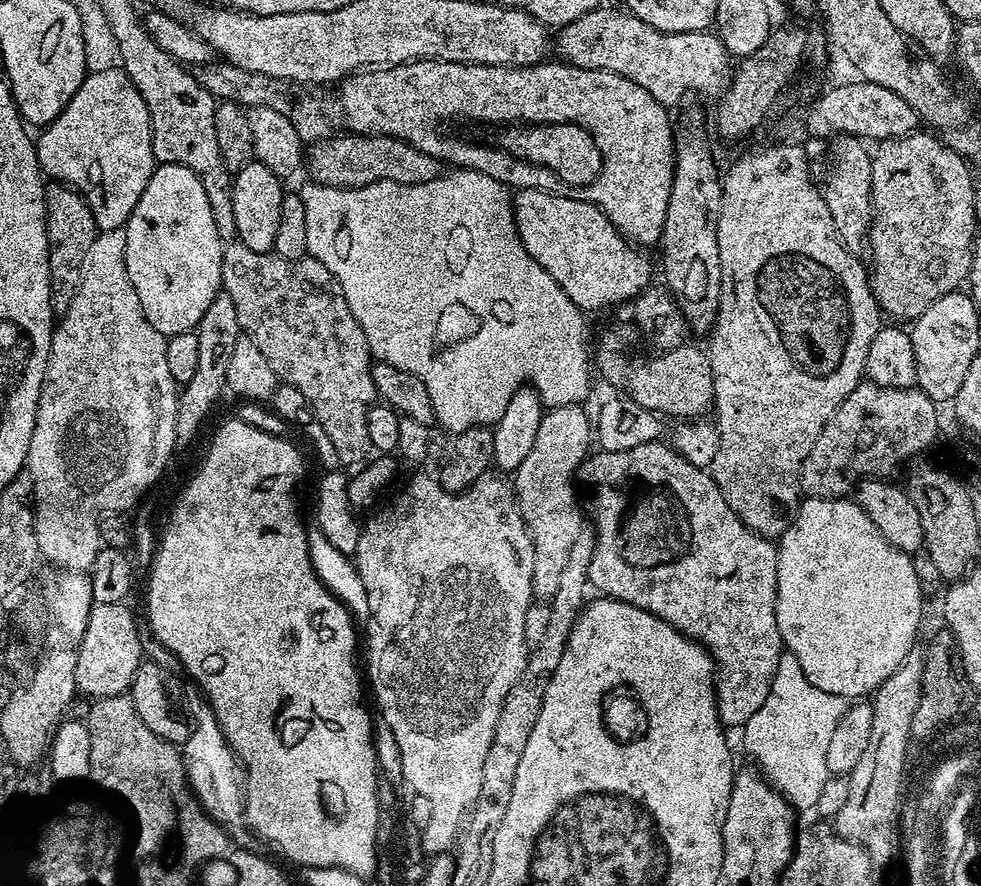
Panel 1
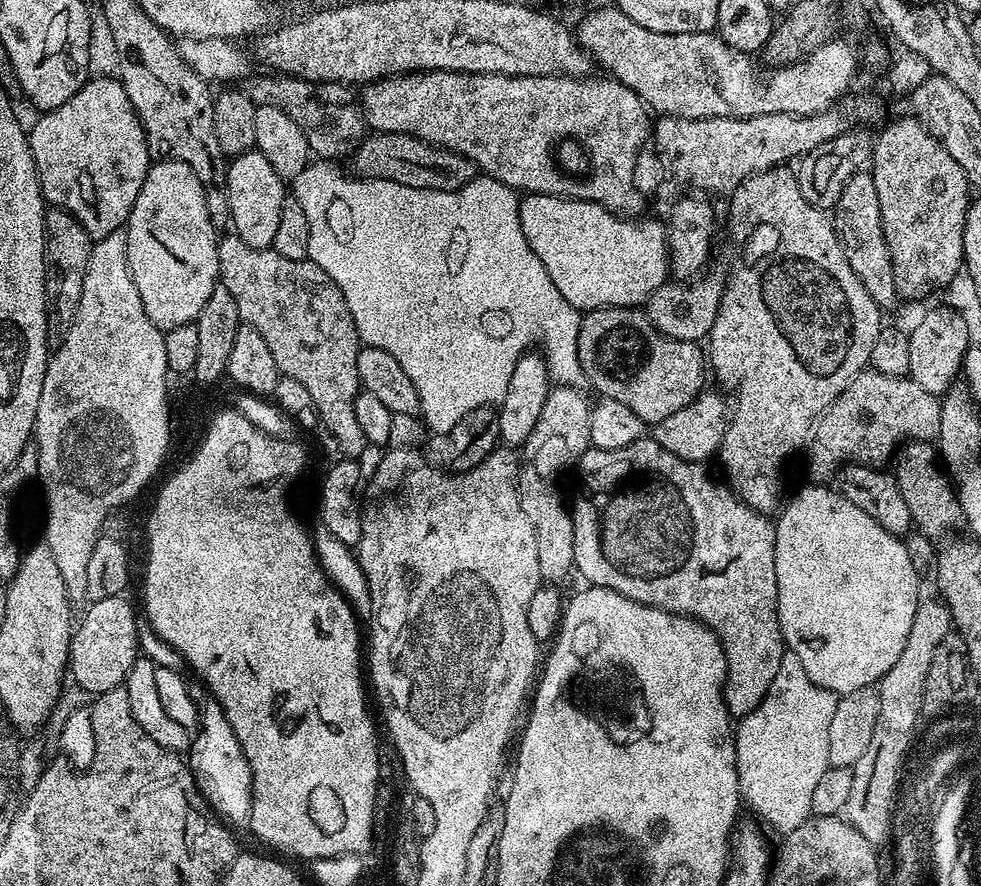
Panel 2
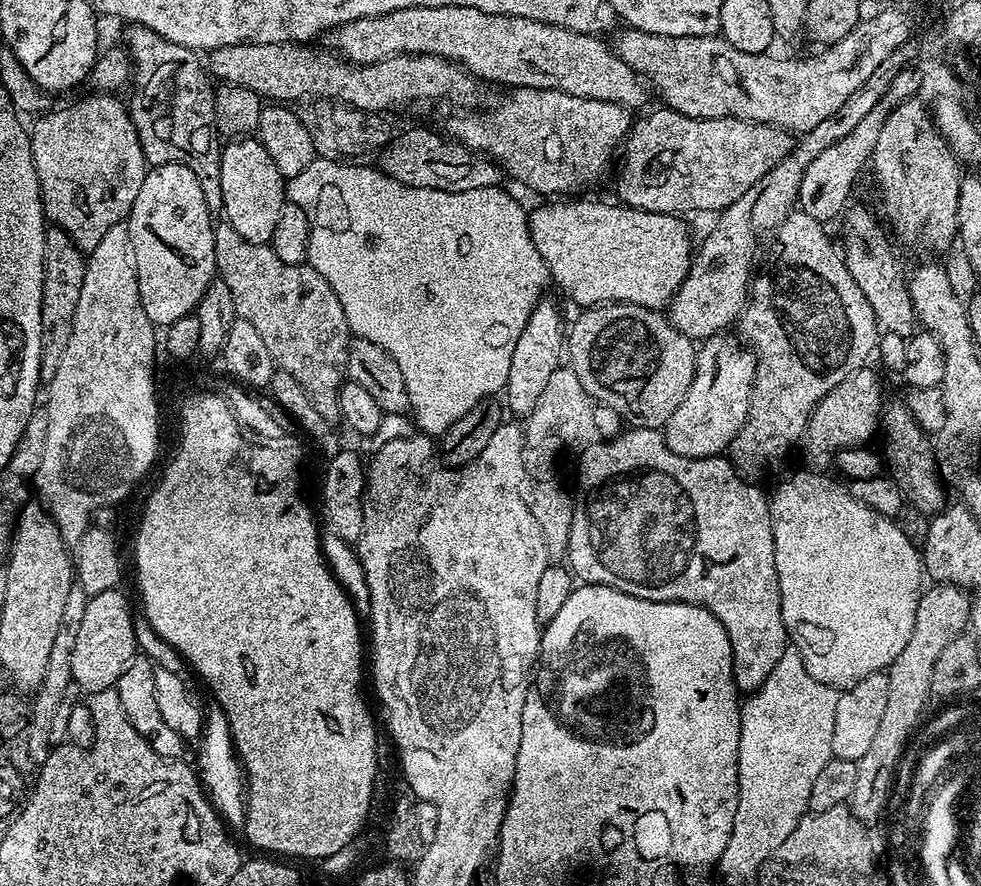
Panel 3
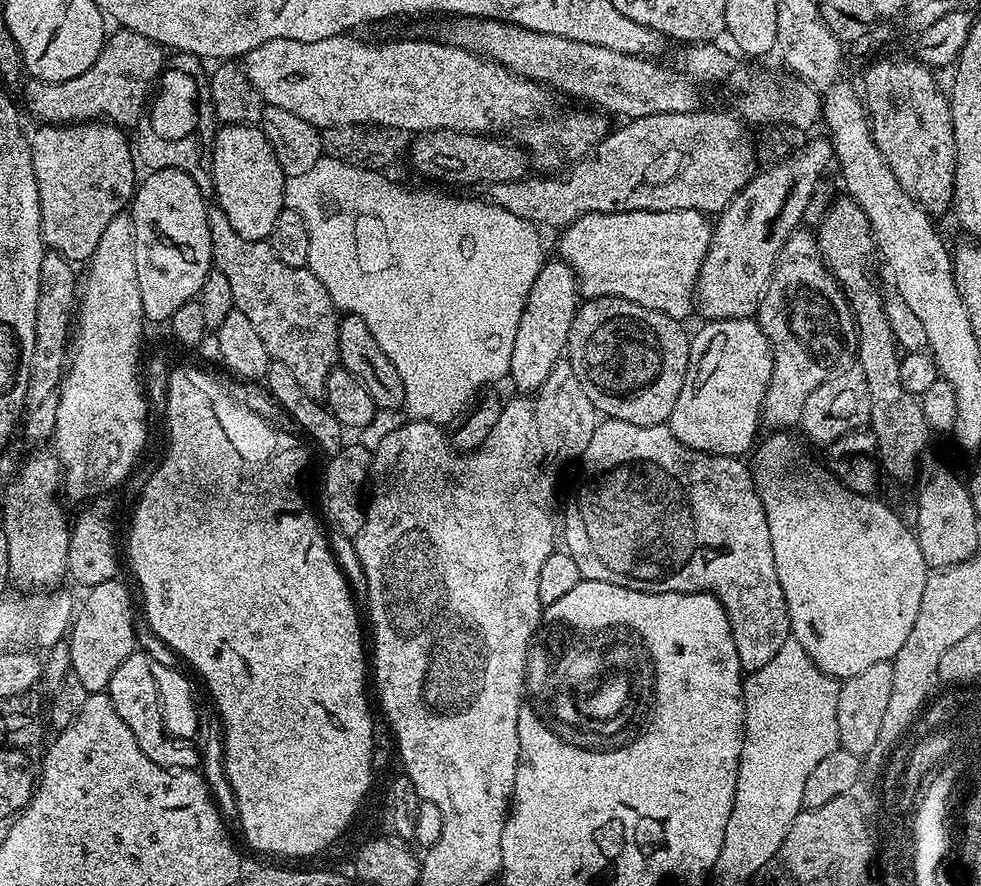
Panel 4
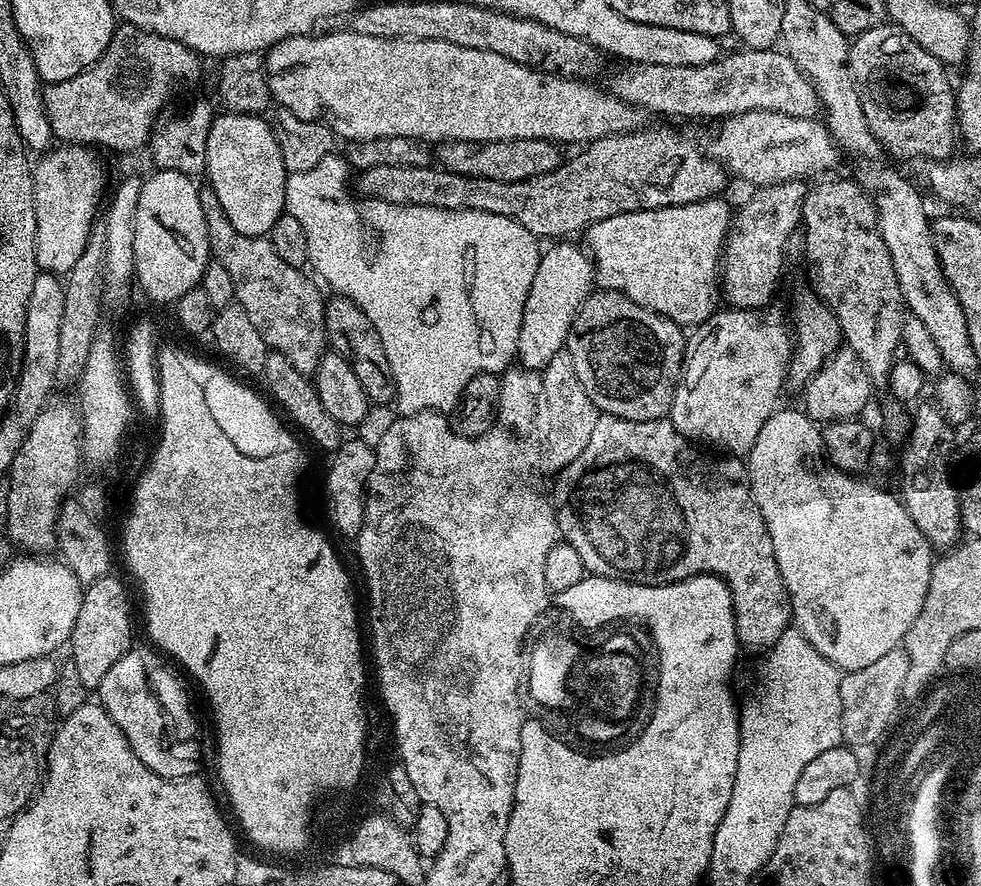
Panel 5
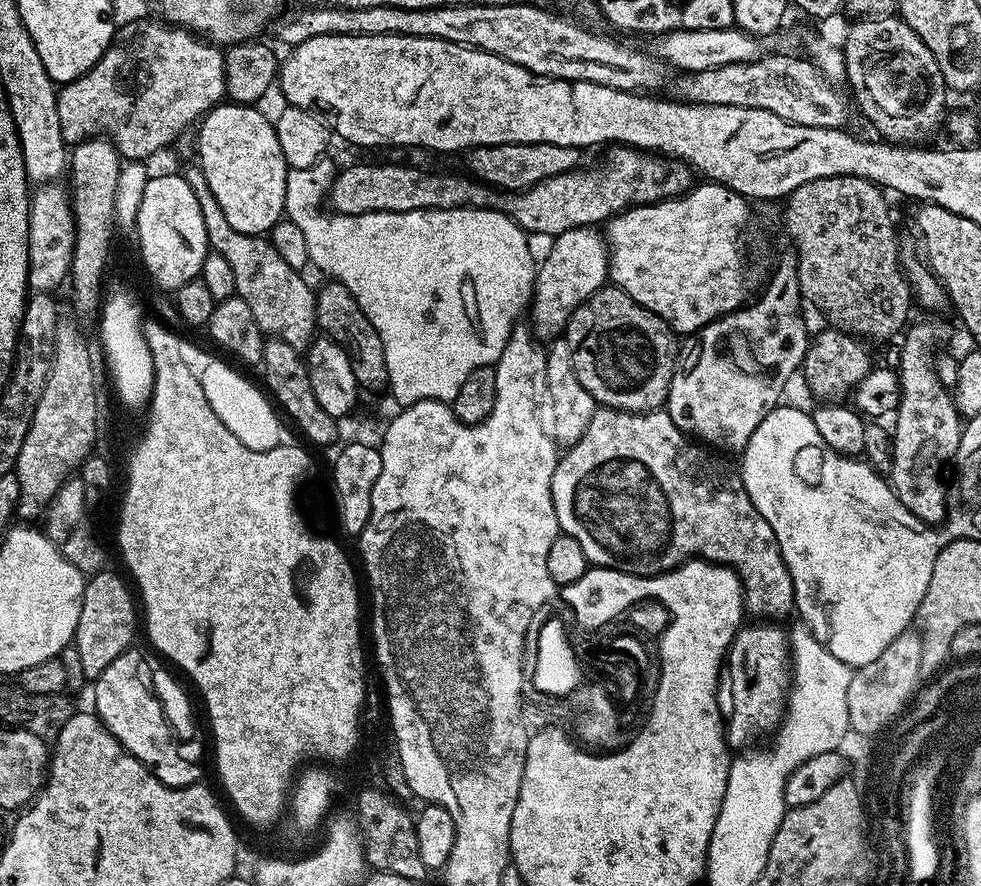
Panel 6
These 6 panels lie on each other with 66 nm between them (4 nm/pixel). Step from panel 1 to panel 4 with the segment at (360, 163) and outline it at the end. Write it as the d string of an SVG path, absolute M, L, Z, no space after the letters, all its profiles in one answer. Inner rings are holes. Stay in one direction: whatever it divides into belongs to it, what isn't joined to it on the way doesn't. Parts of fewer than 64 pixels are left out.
M449 128L434 130L433 132L419 133L411 141L410 159L412 158L412 168L420 176L425 176L428 180L437 180L440 184L480 184L491 186L510 182L511 180L523 180L529 175L530 161L528 153L523 147L507 144L504 138L493 138L488 134L473 134L470 132L455 132Z

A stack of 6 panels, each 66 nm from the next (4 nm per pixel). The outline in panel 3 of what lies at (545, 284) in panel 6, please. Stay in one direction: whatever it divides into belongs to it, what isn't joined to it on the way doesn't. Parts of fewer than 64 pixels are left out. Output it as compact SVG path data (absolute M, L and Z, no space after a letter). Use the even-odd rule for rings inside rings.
M541 298L534 306L526 326L522 326L522 334L518 334L518 342L514 342L514 358L510 358L510 374L504 383L502 396L506 401L507 411L511 415L513 412L514 415L520 416L516 418L528 417L534 410L534 406L538 406L538 398L542 398L548 379L550 379L550 374L554 374L554 370L561 367L562 364L562 353L566 348L566 320L564 324L563 318L560 317L559 306L548 299Z

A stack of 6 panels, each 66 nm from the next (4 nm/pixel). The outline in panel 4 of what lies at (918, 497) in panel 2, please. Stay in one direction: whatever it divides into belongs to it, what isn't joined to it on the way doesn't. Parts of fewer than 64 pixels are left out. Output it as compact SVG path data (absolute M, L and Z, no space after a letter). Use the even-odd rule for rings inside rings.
M850 198L836 200L827 205L823 216L818 220L820 229L815 229L816 244L820 247L820 252L824 256L824 263L828 266L828 271L840 284L840 289L848 300L848 305L852 308L852 314L856 318L856 350L855 359L860 359L858 370L866 378L866 386L870 394L870 414L868 415L868 424L872 437L876 439L876 455L878 463L885 473L888 472L896 480L908 480L917 475L918 461L921 459L924 447L928 444L928 435L930 429L921 401L917 393L906 390L902 386L900 377L900 357L894 332L890 328L890 321L887 317L885 301L876 293L876 288L872 285L872 276L868 273L868 255L873 255L874 241L872 239L872 227L858 202Z

